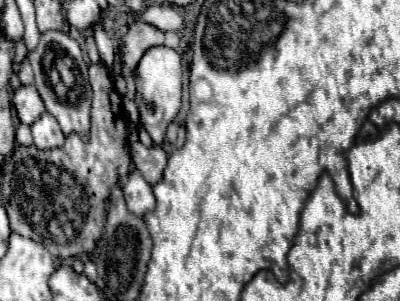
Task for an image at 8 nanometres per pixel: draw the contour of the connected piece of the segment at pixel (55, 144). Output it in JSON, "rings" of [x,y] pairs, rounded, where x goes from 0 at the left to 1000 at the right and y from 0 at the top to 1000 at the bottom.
{"rings":[[[110,372],[100,385],[100,399],[80,412],[80,452],[85,452],[85,485],[100,498],[150,492],[160,478],[160,445],[155,445],[140,392],[130,392],[130,379],[120,379],[120,372]]]}

